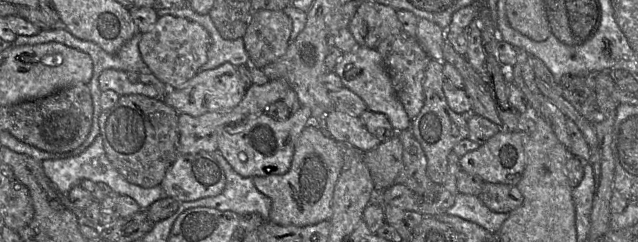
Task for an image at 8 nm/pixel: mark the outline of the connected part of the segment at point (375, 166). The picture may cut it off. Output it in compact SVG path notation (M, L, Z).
M396 133L375 148L364 152L362 160L371 176L374 193L392 186L402 164L402 145Z

